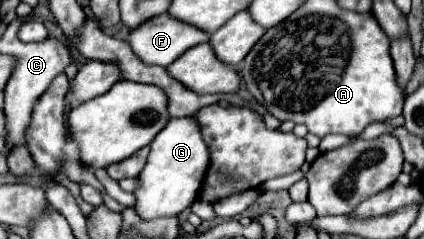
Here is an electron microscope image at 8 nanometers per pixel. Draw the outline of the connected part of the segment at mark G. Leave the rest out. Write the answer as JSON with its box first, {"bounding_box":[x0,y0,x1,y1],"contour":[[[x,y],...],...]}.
{"bounding_box":[135,117,209,219],"contour":[[[171,117],[153,139],[147,165],[139,175],[141,189],[135,191],[137,213],[143,219],[179,215],[199,197],[209,163],[209,149],[203,141],[203,135],[199,133],[199,123],[195,117]]]}

